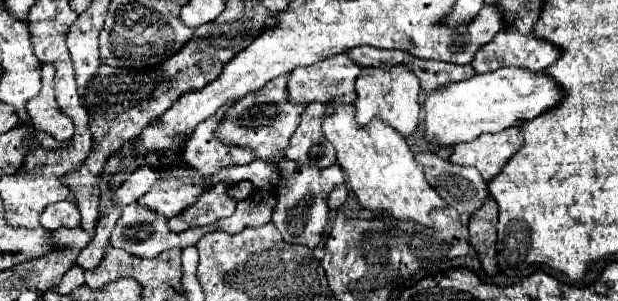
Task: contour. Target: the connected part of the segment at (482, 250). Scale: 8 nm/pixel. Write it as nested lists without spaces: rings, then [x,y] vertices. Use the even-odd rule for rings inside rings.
[[[489,196],[485,206],[477,210],[469,222],[469,244],[475,248],[487,276],[497,274],[495,242],[497,242],[497,204]]]

